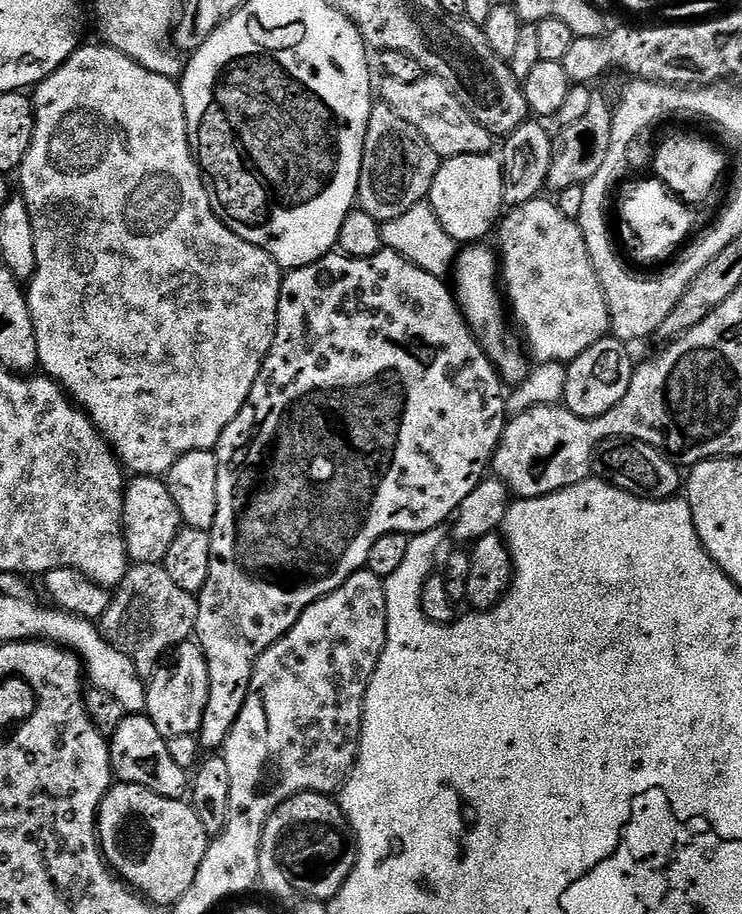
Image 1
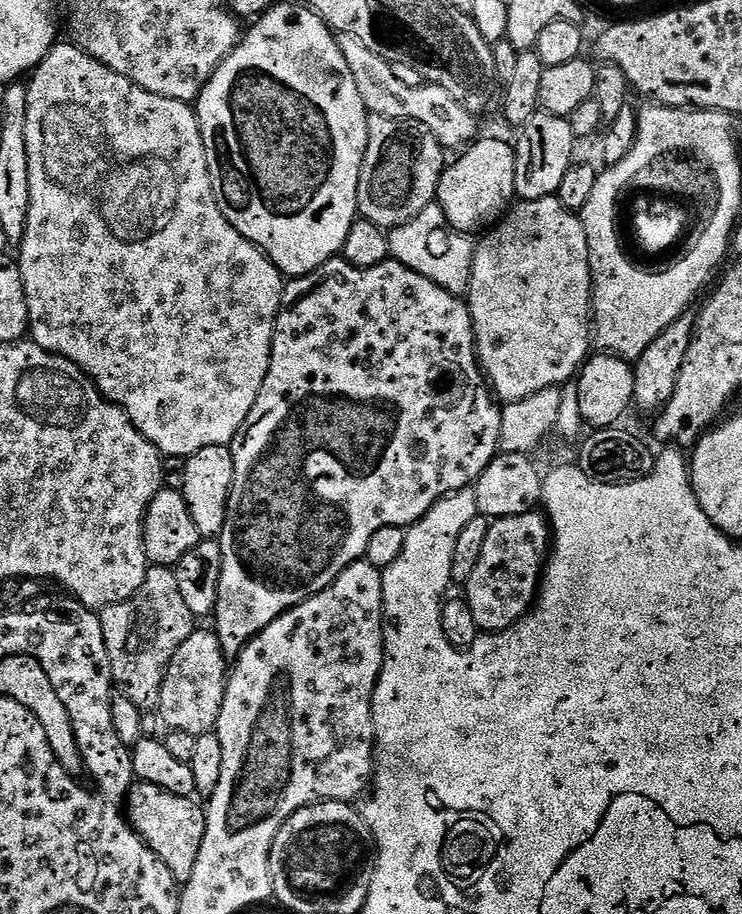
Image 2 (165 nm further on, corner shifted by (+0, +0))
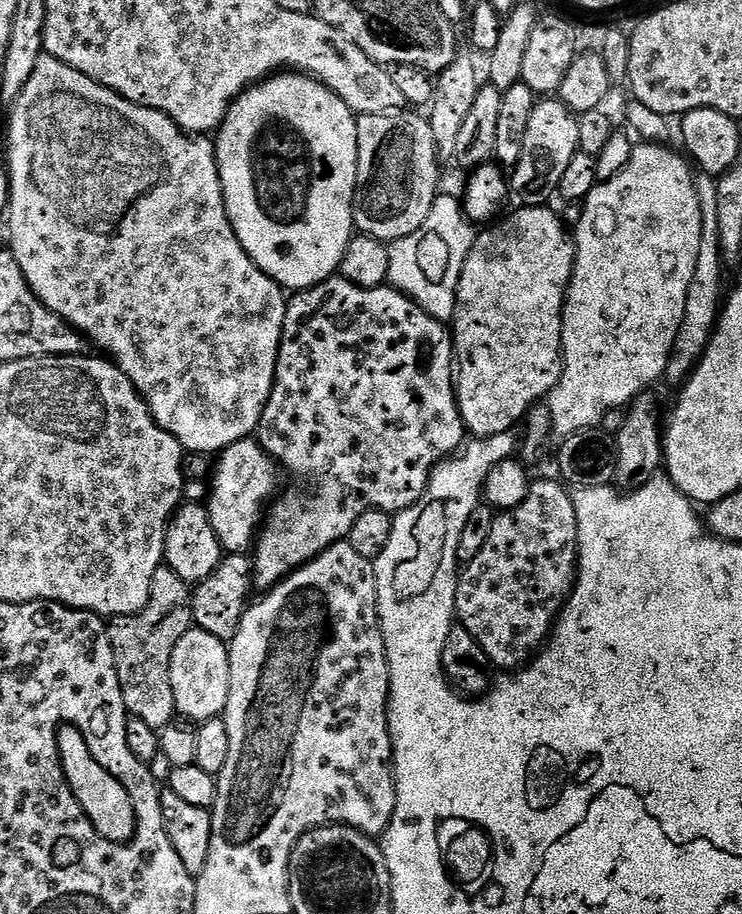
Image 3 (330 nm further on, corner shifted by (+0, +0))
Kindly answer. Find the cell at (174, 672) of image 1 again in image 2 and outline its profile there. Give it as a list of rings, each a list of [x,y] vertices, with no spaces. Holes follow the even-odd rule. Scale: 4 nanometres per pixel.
[[[193,630],[190,638],[186,638],[186,642],[178,646],[162,682],[162,698],[158,709],[158,716],[164,719],[165,729],[185,731],[194,737],[215,729],[230,675],[229,661],[215,631],[200,631]]]

